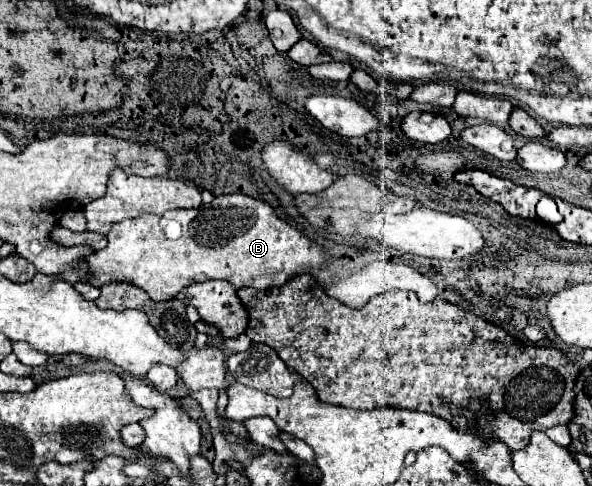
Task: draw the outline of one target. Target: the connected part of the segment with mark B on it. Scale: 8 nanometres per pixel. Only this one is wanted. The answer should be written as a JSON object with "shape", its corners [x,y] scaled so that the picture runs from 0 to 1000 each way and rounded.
{"shape":[[[407,397],[370,401],[356,418],[340,422],[333,430],[289,430],[275,442],[252,438],[245,447],[204,455],[188,467],[188,475],[181,479],[181,492],[184,500],[177,512],[157,516],[147,529],[123,537],[96,570],[117,582],[144,578],[157,591],[171,591],[188,578],[225,582],[238,591],[255,615],[285,619],[285,615],[296,615],[296,607],[316,586],[353,578],[353,574],[380,574],[397,595],[475,591],[481,586],[488,570],[502,566],[502,558],[519,553],[519,549],[542,549],[552,533],[542,508],[525,500],[498,467],[475,455],[451,418],[407,401]]]}

